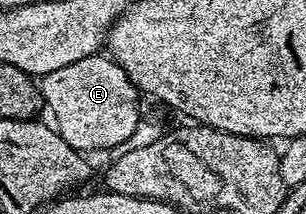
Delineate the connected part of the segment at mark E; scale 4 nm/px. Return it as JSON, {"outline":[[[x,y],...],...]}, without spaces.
{"outline":[[[93,54],[79,59],[70,66],[59,67],[49,72],[40,80],[39,88],[42,93],[42,102],[50,109],[55,121],[54,126],[66,143],[80,153],[90,153],[95,149],[110,151],[119,143],[128,139],[141,120],[139,114],[140,94],[131,83],[126,72],[119,67],[117,61],[106,54]]]}

